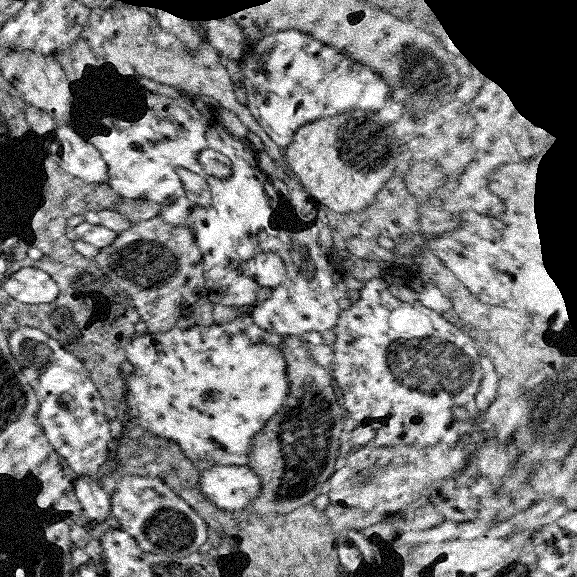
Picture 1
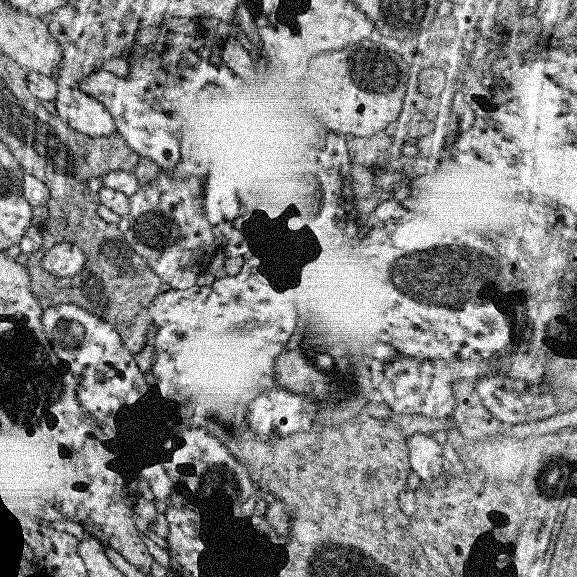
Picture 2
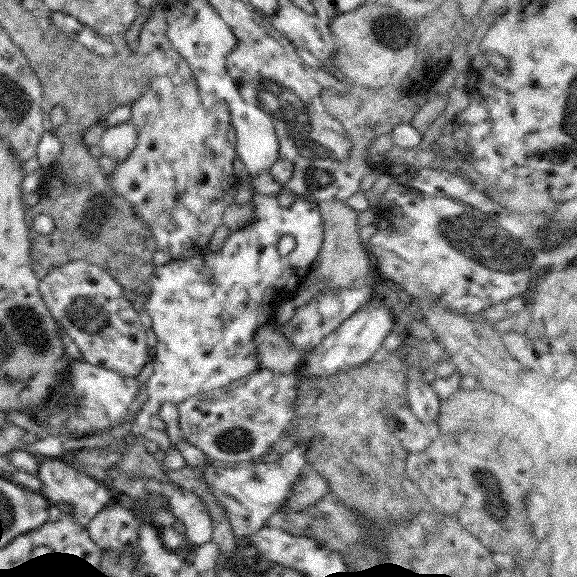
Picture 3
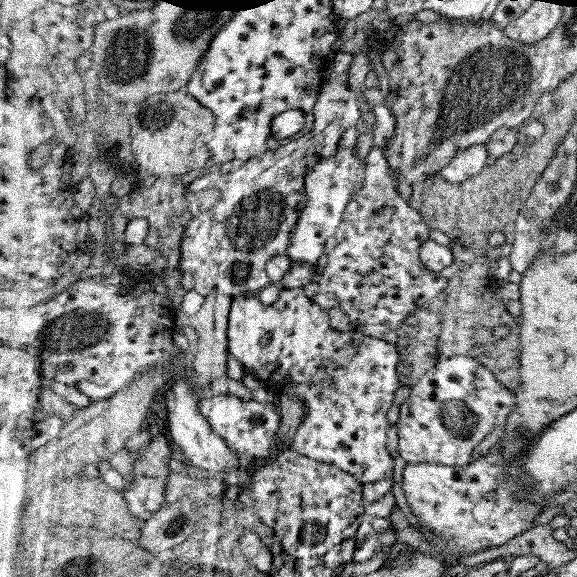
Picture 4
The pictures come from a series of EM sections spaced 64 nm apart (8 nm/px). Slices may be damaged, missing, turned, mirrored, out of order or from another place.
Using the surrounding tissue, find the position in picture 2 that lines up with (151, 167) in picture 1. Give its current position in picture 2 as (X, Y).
(151, 117)

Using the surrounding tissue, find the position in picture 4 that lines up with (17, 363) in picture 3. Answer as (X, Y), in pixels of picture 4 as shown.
(530, 477)

